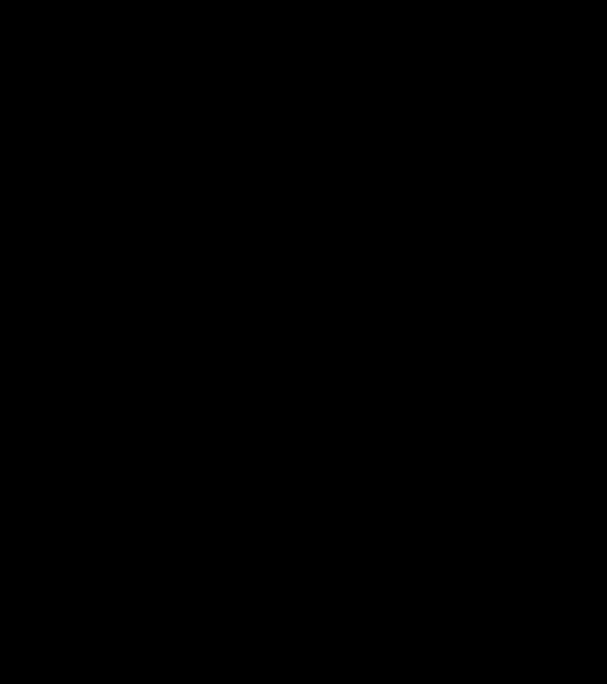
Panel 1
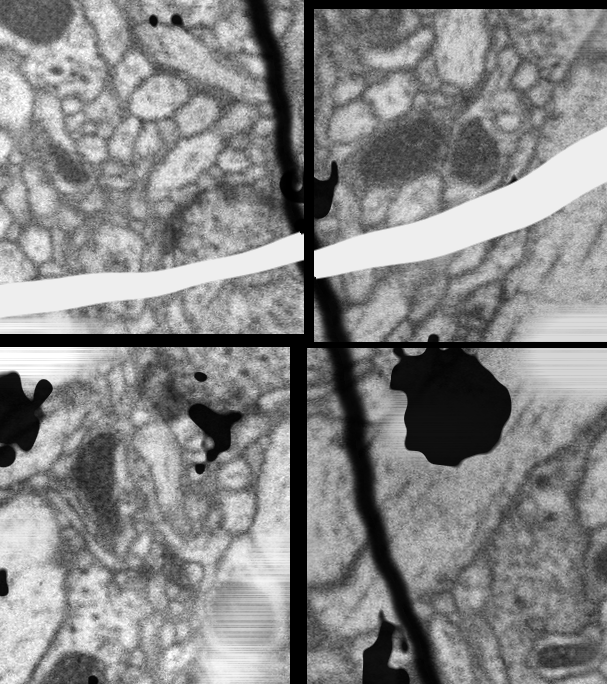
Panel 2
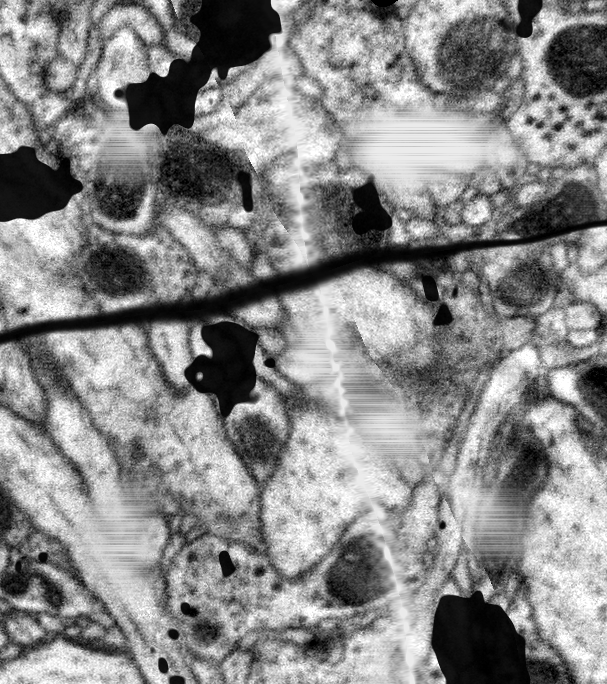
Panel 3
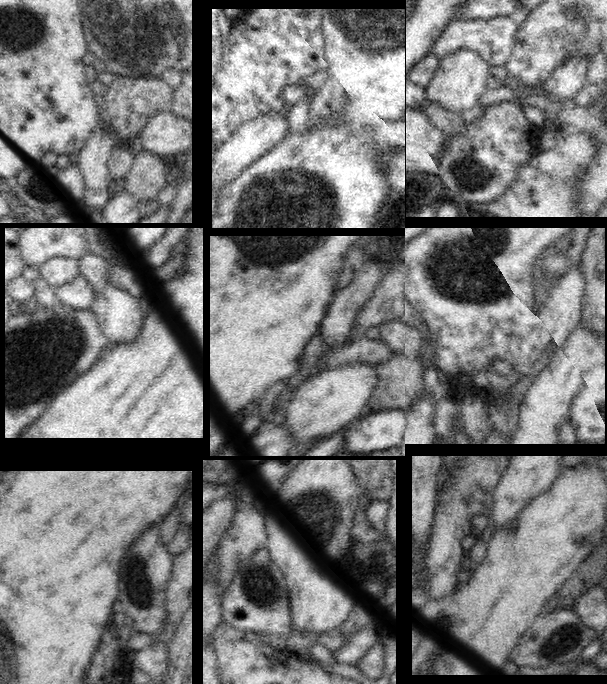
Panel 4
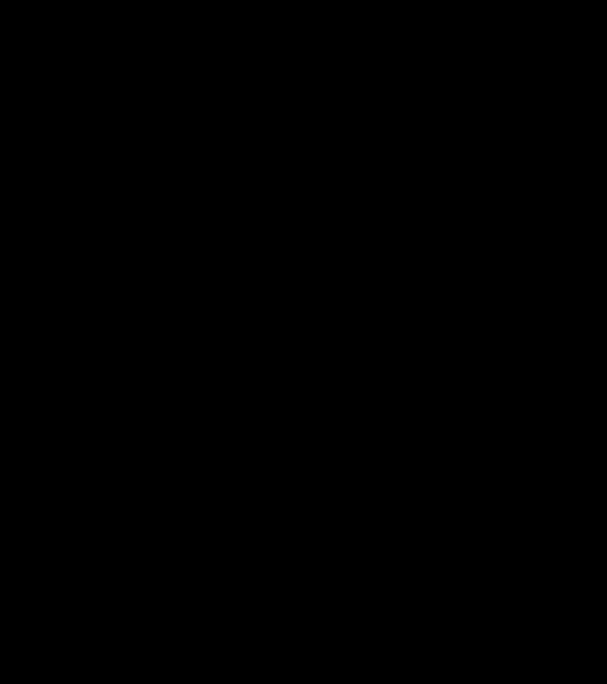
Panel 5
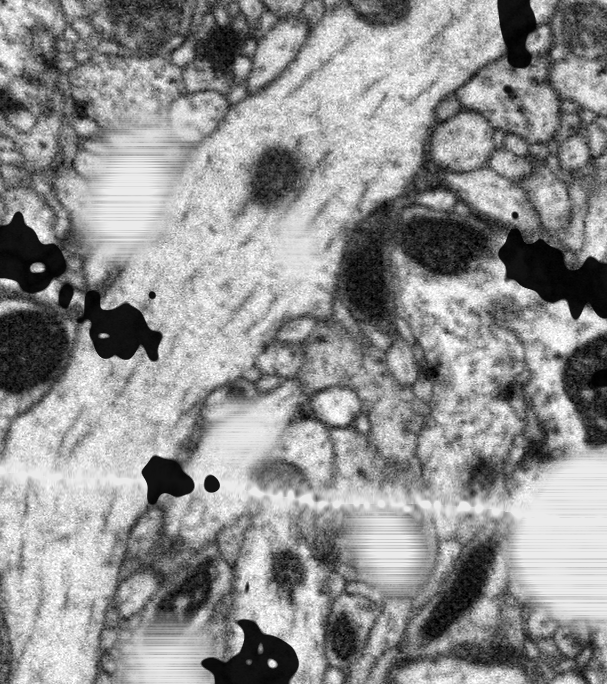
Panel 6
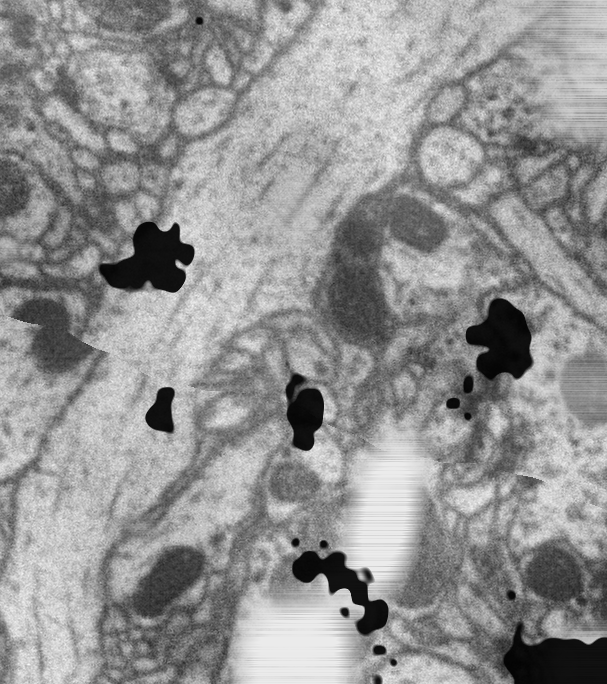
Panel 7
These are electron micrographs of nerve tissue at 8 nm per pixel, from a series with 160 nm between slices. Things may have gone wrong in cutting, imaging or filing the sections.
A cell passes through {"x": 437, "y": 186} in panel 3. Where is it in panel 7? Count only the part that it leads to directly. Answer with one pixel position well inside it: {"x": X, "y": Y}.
{"x": 120, "y": 177}

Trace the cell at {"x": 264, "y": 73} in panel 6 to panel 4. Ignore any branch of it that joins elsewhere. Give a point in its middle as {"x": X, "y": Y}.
{"x": 249, "y": 142}

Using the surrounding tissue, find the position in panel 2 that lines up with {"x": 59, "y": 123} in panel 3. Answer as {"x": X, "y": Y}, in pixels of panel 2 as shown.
{"x": 532, "y": 113}

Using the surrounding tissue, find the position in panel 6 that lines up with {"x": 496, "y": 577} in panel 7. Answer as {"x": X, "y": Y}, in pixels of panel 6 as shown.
{"x": 488, "y": 573}

